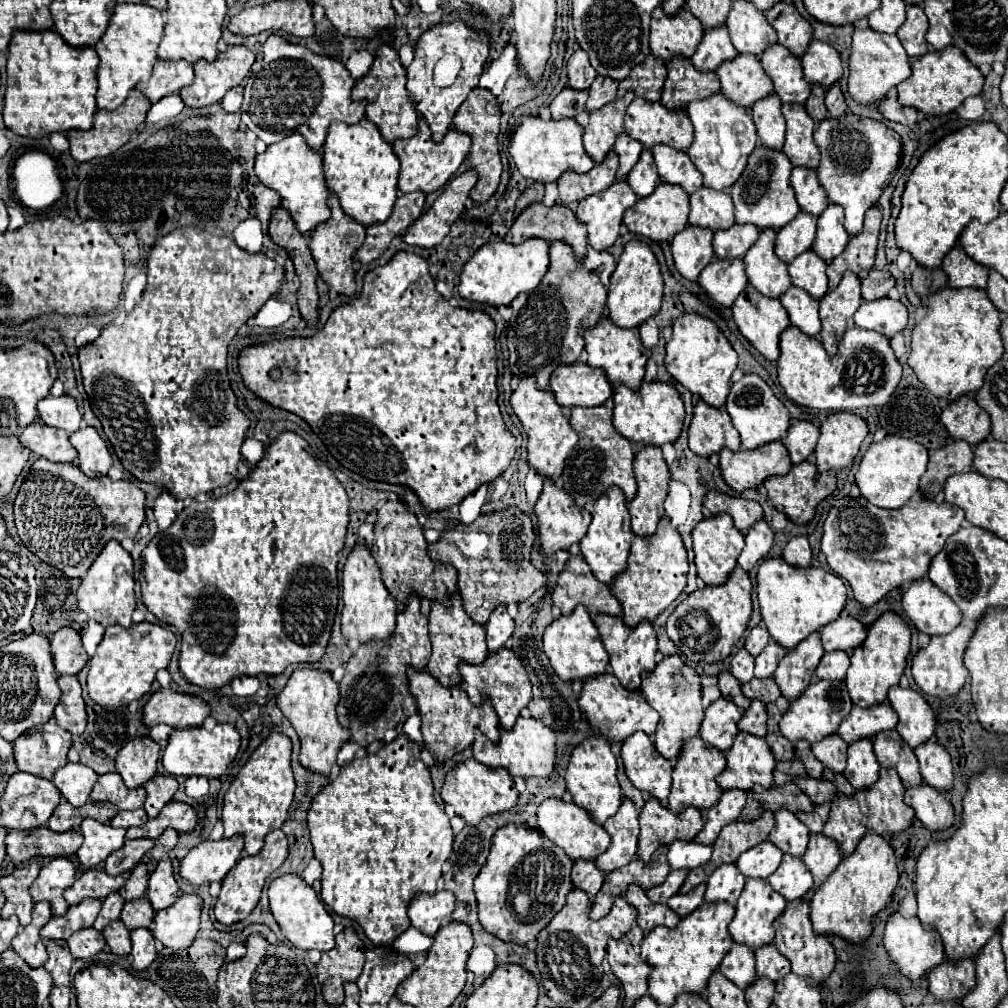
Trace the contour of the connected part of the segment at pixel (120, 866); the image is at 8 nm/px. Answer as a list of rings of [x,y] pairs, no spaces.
[[[152,839],[126,841],[124,849],[118,849],[116,853],[112,853],[112,857],[108,857],[108,861],[104,861],[104,871],[108,875],[132,871],[142,861],[142,857],[152,849],[152,845],[154,845]]]

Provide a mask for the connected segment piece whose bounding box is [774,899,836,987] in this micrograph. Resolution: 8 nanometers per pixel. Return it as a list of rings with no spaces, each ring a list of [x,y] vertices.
[[[800,899],[790,901],[786,905],[786,911],[774,921],[774,929],[776,929],[774,945],[790,961],[792,973],[796,973],[798,977],[808,977],[814,985],[820,987],[830,977],[830,973],[834,971],[836,955],[834,955],[830,941],[826,937],[816,937],[816,933],[812,931],[810,907],[804,905],[804,901],[800,901]]]

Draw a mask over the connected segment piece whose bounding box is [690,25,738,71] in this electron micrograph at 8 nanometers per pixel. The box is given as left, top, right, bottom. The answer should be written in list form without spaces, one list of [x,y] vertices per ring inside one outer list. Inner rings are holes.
[[[722,25],[720,29],[712,29],[712,33],[704,33],[690,61],[698,71],[716,71],[722,63],[732,61],[736,55],[736,49],[732,49],[732,43],[728,41],[728,29]]]

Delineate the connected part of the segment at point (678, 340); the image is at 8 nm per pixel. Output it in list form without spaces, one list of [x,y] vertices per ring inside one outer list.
[[[682,315],[672,325],[672,339],[666,343],[664,367],[672,379],[684,385],[692,395],[698,395],[712,407],[724,407],[730,391],[730,377],[738,365],[738,355],[722,331],[706,317]]]

